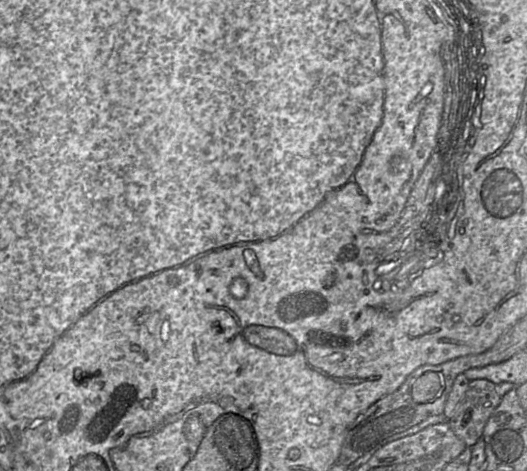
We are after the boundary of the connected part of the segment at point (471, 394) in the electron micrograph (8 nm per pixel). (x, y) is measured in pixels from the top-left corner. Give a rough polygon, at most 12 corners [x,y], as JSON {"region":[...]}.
{"region":[[487,379],[469,382],[451,418],[472,447],[501,401]]}

